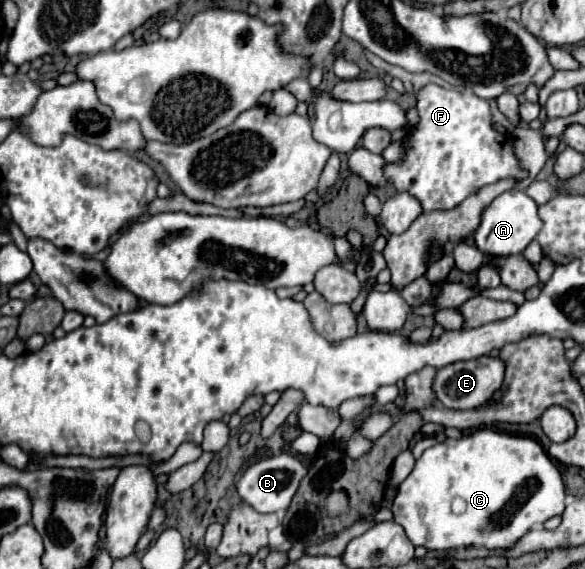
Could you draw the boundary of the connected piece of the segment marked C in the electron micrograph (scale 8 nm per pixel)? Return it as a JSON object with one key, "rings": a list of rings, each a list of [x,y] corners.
{"rings":[[[477,429],[471,435],[465,435],[463,439],[447,439],[443,443],[437,443],[435,447],[429,447],[415,463],[415,469],[411,471],[411,475],[399,485],[399,493],[395,497],[393,503],[393,515],[395,521],[405,529],[409,541],[417,547],[423,545],[427,549],[457,549],[457,547],[487,547],[487,549],[509,549],[513,547],[529,529],[533,523],[545,523],[547,519],[561,515],[565,511],[565,487],[563,487],[563,479],[559,469],[551,463],[549,455],[543,451],[543,447],[531,439],[531,437],[517,437],[517,435],[507,435],[507,433],[499,433],[493,429]]]}

